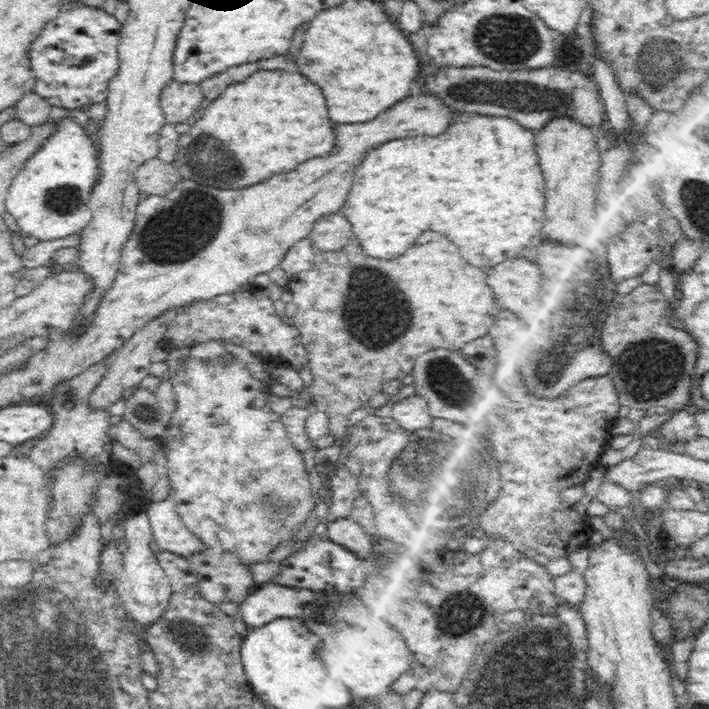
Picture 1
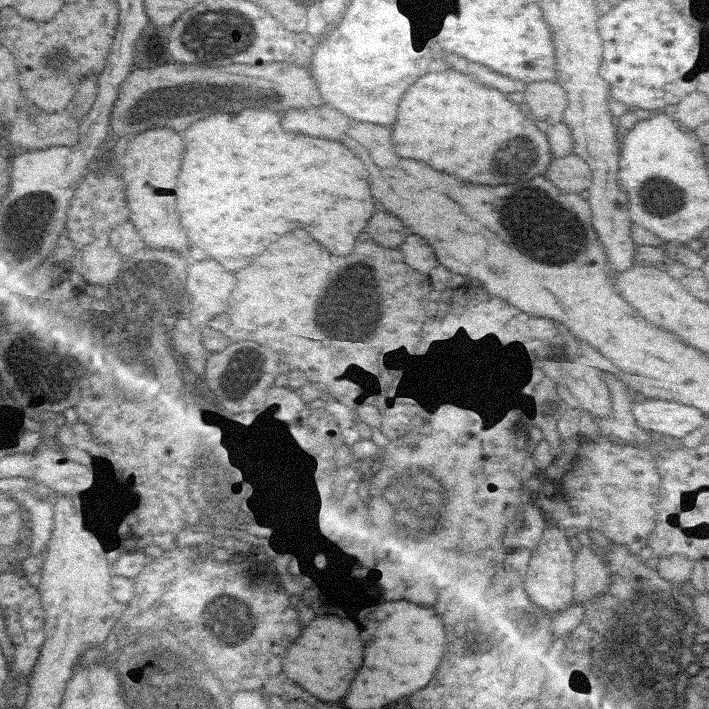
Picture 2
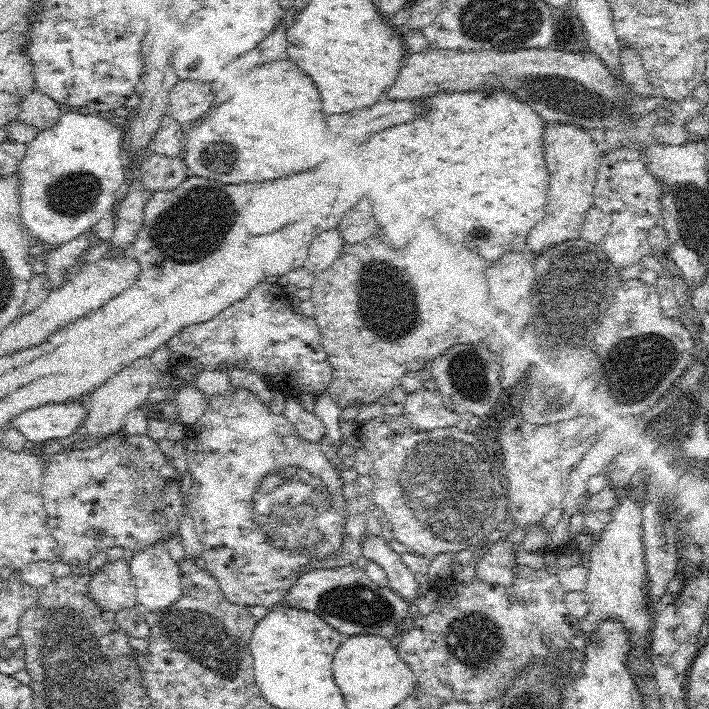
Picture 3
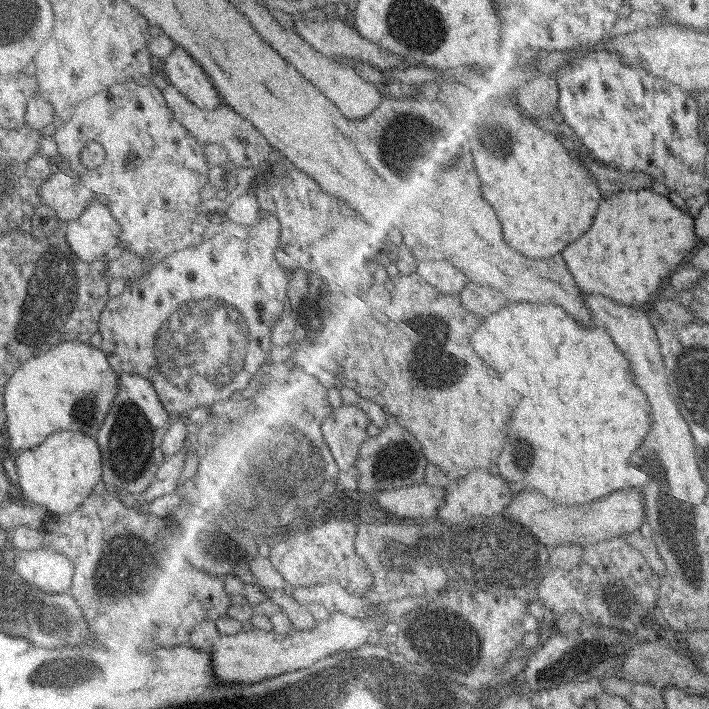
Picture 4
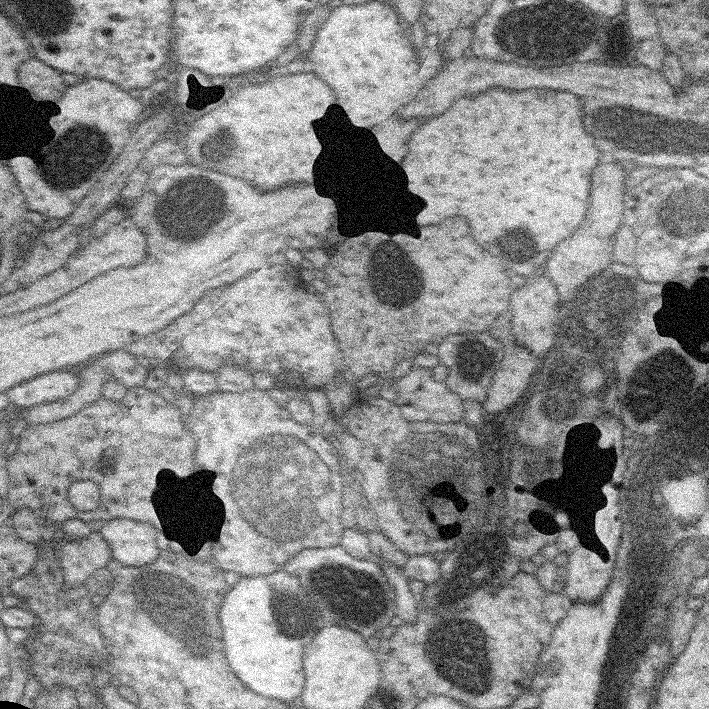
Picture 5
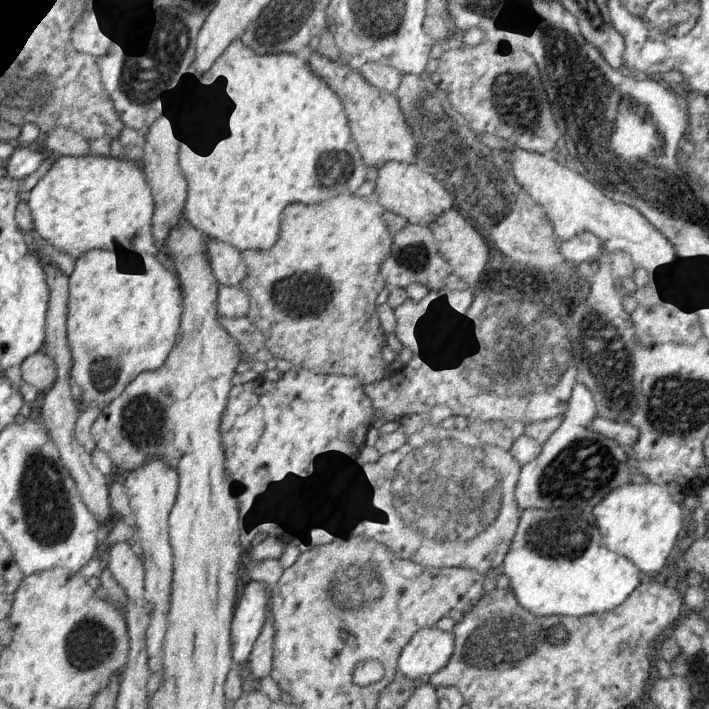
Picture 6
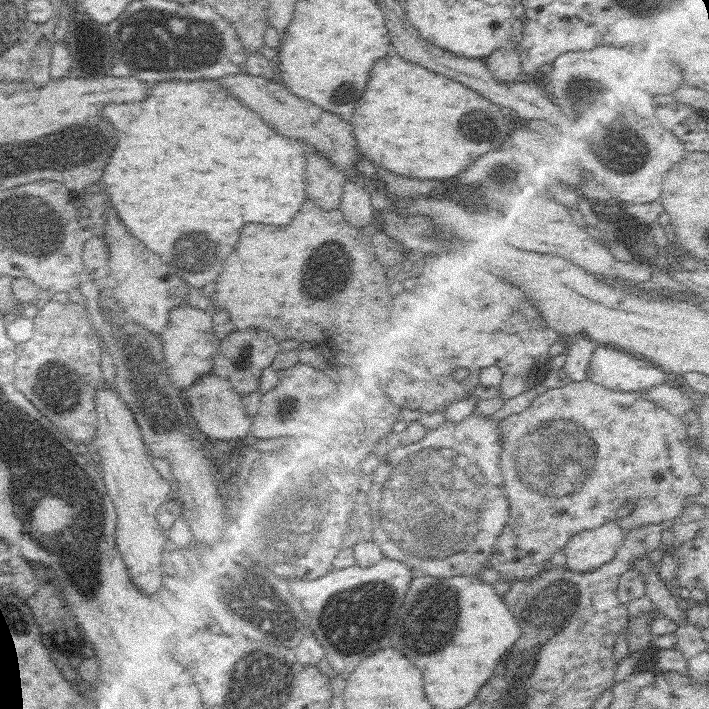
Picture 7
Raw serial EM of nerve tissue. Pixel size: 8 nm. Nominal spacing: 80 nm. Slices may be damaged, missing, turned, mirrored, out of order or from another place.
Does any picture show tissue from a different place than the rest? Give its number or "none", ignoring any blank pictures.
none

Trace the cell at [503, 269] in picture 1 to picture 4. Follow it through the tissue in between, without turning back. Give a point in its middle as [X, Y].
[480, 495]

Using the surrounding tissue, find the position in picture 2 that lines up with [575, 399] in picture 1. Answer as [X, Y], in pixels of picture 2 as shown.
[119, 398]

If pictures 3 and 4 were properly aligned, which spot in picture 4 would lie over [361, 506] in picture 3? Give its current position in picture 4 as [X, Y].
[226, 409]

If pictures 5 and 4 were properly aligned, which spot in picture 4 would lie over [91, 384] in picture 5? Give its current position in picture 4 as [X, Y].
[219, 128]

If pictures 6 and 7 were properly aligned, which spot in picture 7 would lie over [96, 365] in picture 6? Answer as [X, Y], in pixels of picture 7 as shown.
[474, 115]

